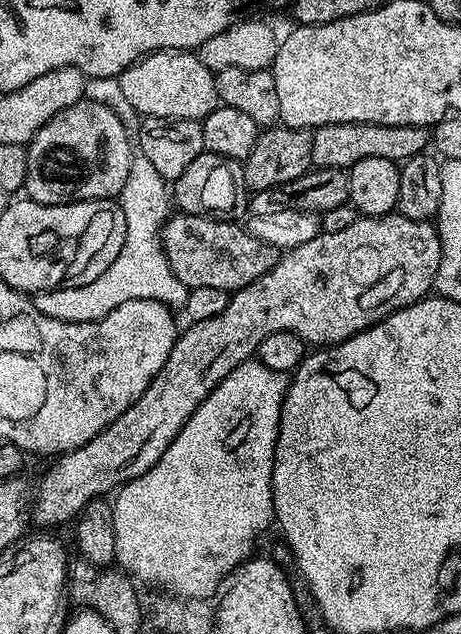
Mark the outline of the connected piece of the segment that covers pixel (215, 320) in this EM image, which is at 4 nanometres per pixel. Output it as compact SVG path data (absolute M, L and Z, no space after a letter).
M397 211L385 213L383 217L360 215L356 223L340 231L319 231L312 239L308 239L308 243L300 243L300 247L285 250L279 256L276 267L268 271L268 275L260 275L256 283L248 283L248 287L231 292L228 307L224 307L220 315L187 324L187 329L183 328L179 332L164 367L160 367L144 395L140 395L140 399L136 399L136 403L132 403L124 415L120 415L82 448L63 453L55 460L58 462L43 475L42 482L36 485L32 497L33 520L35 517L42 525L73 522L89 501L113 494L127 481L156 467L160 455L168 451L172 439L176 439L180 427L192 419L196 407L200 407L200 403L204 403L204 399L208 399L214 388L225 377L232 375L240 363L251 360L257 354L260 343L268 339L268 335L276 335L276 331L292 331L311 346L329 347L347 341L352 335L371 329L388 315L421 301L434 288L441 254L442 237L430 221L413 221Z

